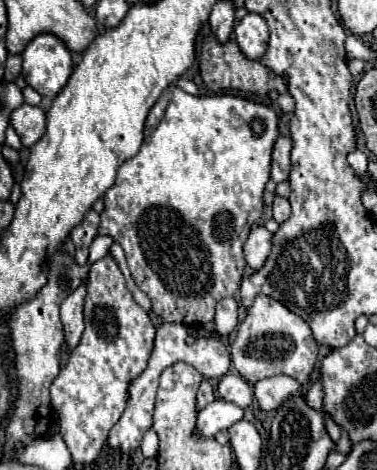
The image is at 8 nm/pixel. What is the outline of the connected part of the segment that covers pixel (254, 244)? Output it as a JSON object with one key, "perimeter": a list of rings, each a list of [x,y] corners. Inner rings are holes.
{"perimeter":[[[264,225],[252,227],[252,231],[248,235],[248,241],[244,243],[246,263],[252,269],[260,269],[270,255],[270,247],[272,247],[272,233]]]}

